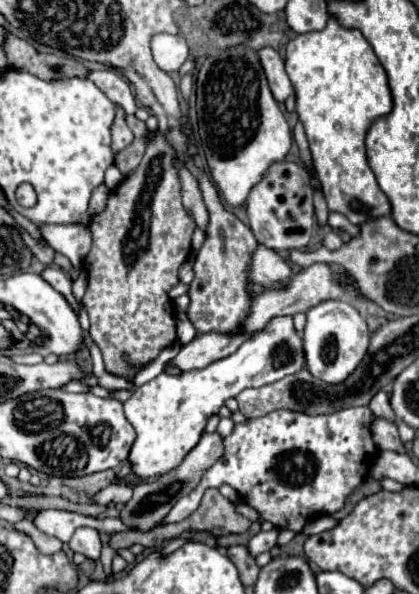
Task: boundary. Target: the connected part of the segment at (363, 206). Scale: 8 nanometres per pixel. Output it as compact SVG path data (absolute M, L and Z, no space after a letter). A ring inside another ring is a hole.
M329 17L327 27L323 31L313 31L305 35L297 35L287 43L287 57L285 57L287 75L295 87L297 99L297 115L305 127L309 149L313 155L313 165L317 177L321 181L329 211L345 215L353 225L361 225L365 221L389 215L389 199L379 189L375 175L367 163L365 155L365 133L371 123L387 115L393 107L391 91L387 83L387 73L381 67L373 47L367 43L359 29L343 27L335 17Z

